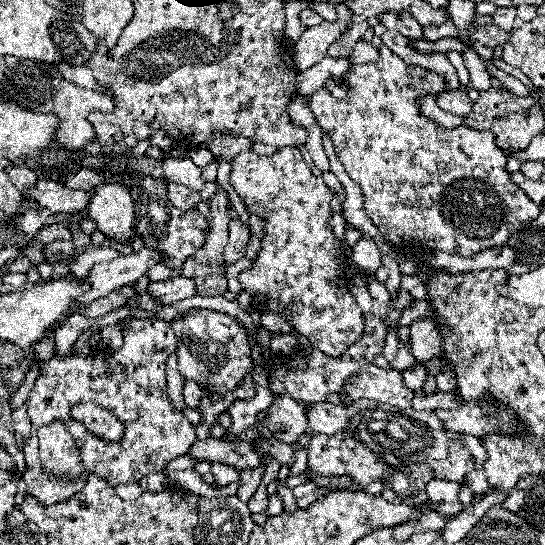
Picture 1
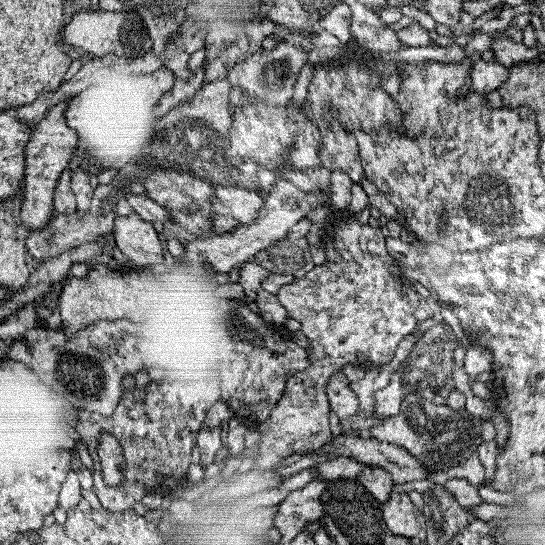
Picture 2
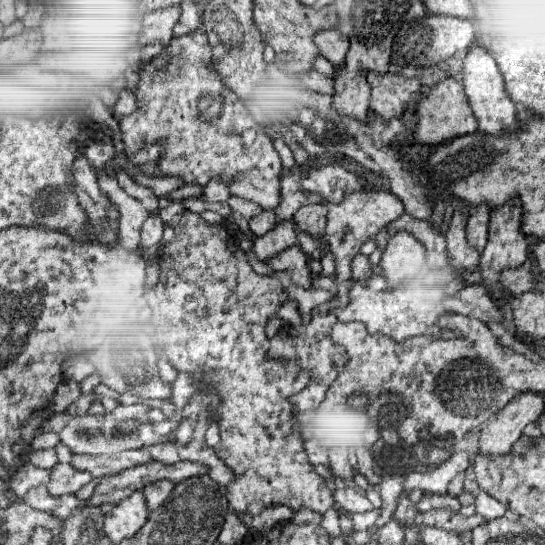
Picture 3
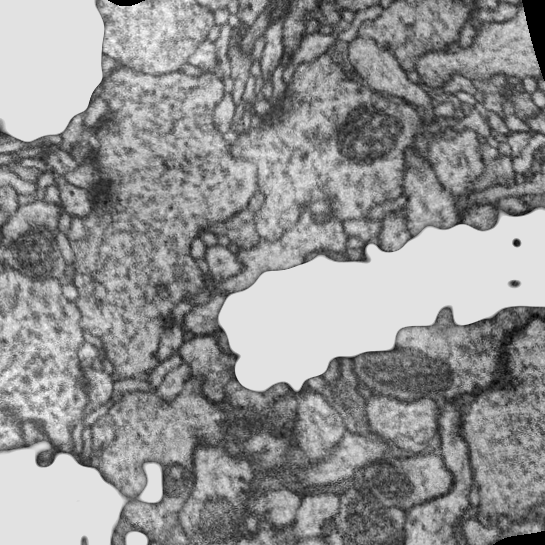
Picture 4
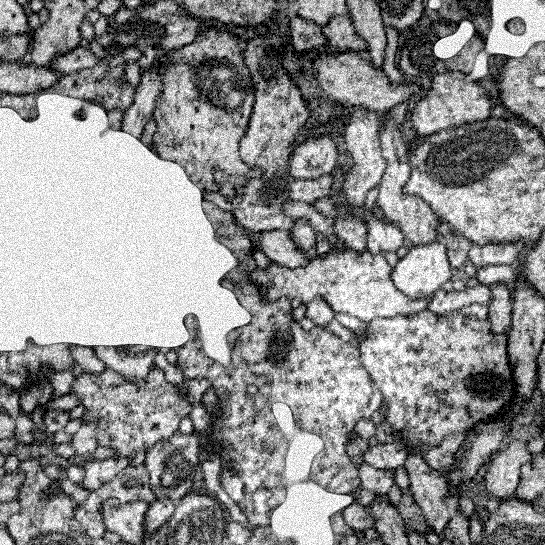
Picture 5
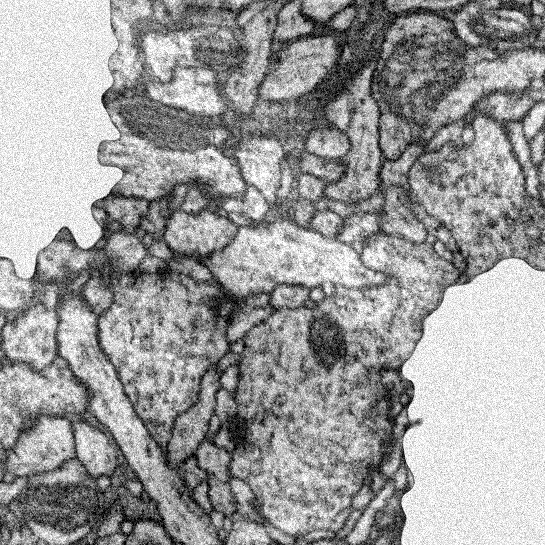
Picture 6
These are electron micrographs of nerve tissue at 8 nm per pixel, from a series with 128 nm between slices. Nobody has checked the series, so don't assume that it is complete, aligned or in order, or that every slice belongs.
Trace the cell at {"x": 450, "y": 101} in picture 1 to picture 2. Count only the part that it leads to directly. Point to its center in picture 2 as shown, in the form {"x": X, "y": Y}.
{"x": 486, "y": 78}

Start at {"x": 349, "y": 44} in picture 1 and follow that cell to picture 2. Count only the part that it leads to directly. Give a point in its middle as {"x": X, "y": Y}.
{"x": 369, "y": 31}

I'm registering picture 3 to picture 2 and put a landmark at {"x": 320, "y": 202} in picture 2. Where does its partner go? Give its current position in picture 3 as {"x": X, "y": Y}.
{"x": 241, "y": 190}

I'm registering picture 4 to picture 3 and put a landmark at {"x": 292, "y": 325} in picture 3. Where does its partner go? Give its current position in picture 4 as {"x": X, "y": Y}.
{"x": 216, "y": 240}

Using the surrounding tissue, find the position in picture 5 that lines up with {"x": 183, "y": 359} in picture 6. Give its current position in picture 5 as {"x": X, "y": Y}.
{"x": 417, "y": 387}

